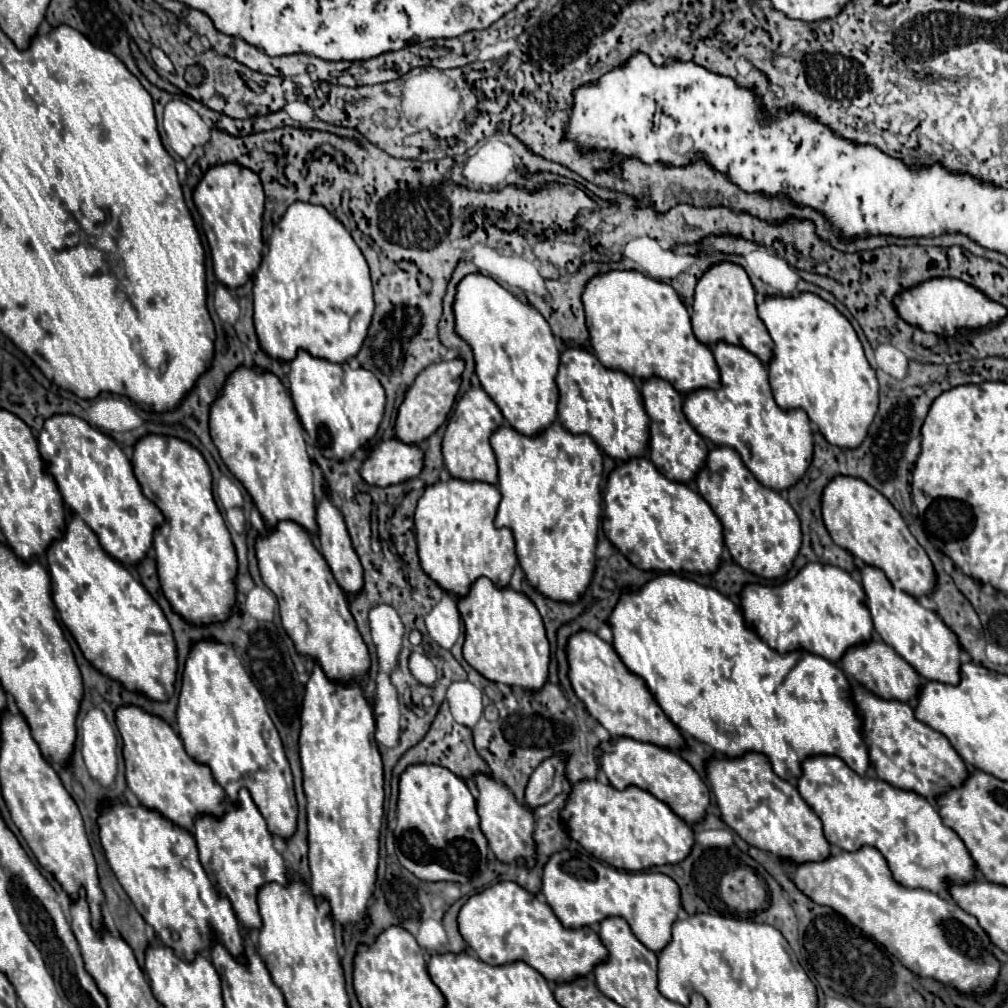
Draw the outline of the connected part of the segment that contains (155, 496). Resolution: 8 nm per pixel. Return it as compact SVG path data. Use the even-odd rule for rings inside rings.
M150 434L134 446L132 466L134 466L134 476L142 492L146 494L146 498L150 498L166 516L166 522L156 530L156 536L154 536L154 552L156 552L160 586L172 610L176 614L182 614L186 622L194 622L196 626L226 622L230 618L232 606L236 604L238 560L236 560L236 550L234 550L230 532L212 496L212 474L206 460L196 448L192 448L190 444L178 438Z

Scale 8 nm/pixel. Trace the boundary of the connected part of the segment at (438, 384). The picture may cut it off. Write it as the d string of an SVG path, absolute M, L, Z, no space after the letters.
M462 358L440 360L440 362L432 362L430 366L426 366L418 374L418 378L410 386L410 390L406 392L406 398L398 408L396 438L400 438L406 444L420 444L428 436L432 436L438 430L438 426L444 424L444 420L448 418L448 414L454 406L454 400L456 400L456 394L460 388L462 372L464 372Z

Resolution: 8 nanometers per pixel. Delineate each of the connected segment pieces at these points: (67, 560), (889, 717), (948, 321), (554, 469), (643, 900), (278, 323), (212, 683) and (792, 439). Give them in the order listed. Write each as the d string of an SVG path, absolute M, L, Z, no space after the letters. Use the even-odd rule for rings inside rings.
M76 514L70 516L64 538L48 548L46 562L60 618L86 660L126 690L144 694L154 702L166 702L176 684L176 642L164 612L146 588L134 580L124 564L102 550L98 536Z
M854 686L854 700L858 712L864 716L862 732L870 748L870 762L880 780L898 786L900 790L914 790L922 798L936 800L952 788L958 788L970 776L964 760L952 748L946 736L932 730L914 716L910 704L898 700L882 700L868 690Z
M930 278L922 282L922 286L898 294L898 298L894 298L894 308L904 322L910 322L910 326L918 326L940 338L950 338L950 334L956 334L958 330L982 330L982 326L994 326L994 322L1006 318L1006 306L990 302L986 294L974 290L974 286L966 286L966 282L958 278Z
M554 422L542 434L528 438L518 434L510 426L500 426L490 444L498 460L498 490L502 502L496 514L496 526L510 528L516 538L516 554L526 580L542 596L556 602L578 602L588 590L596 566L596 542L598 524L602 514L602 452L594 440L586 434L570 434L558 422Z
M556 852L544 866L542 894L568 930L594 926L604 918L620 916L628 922L634 936L652 952L662 950L672 938L672 924L682 908L678 884L662 872L626 872L602 864L578 852Z
M294 202L276 224L268 242L268 252L254 274L254 326L262 350L278 362L294 360L298 350L306 350L328 362L346 362L362 348L372 314L374 298L370 270L350 232L324 206Z
M206 640L206 642L198 642L188 654L184 676L182 676L180 700L178 700L178 732L180 732L186 752L196 762L202 762L210 768L214 782L218 782L224 788L224 792L228 794L232 802L236 802L240 788L248 788L254 804L258 806L260 814L268 822L268 830L274 836L288 840L296 832L298 802L294 796L292 772L284 754L282 740L266 712L262 694L252 684L250 676L246 674L232 646Z
M718 342L714 358L720 368L722 386L718 390L694 390L684 398L686 420L716 446L730 446L738 450L744 466L772 490L788 490L802 478L810 466L814 452L812 428L804 410L780 410L774 402L766 366L746 348Z

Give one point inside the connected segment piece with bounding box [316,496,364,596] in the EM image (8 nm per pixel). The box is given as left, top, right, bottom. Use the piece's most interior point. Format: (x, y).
(335, 546)

